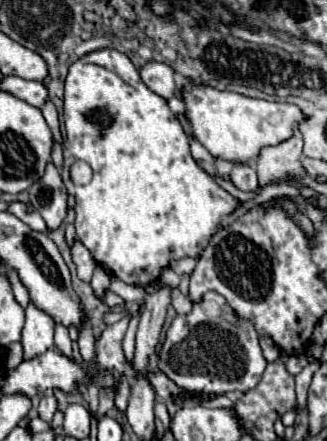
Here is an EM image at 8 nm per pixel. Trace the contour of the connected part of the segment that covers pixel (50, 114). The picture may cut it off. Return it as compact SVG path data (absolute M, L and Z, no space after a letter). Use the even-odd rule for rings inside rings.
M42 106L42 114L44 114L44 118L46 118L46 122L48 122L48 126L52 128L52 134L54 134L54 138L62 144L62 136L60 136L60 130L58 130L58 112L56 112L56 108L54 106Z

